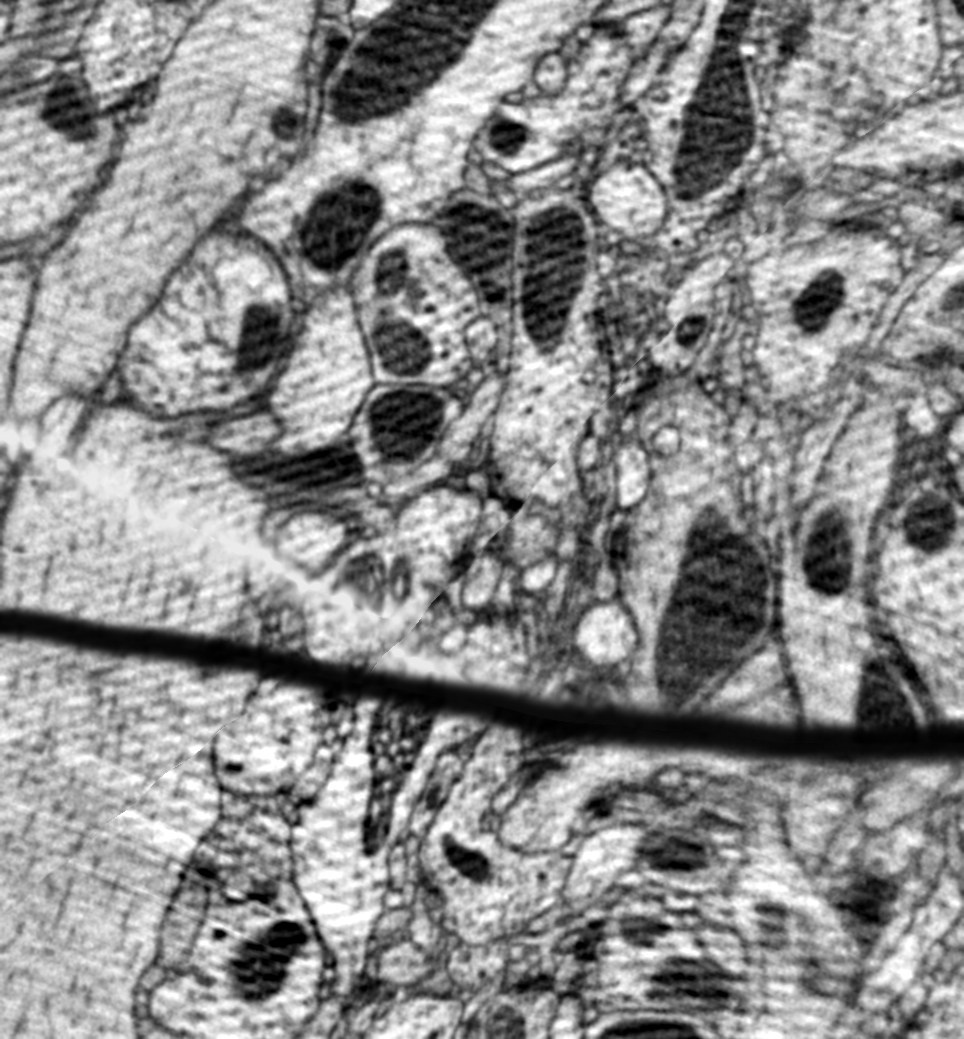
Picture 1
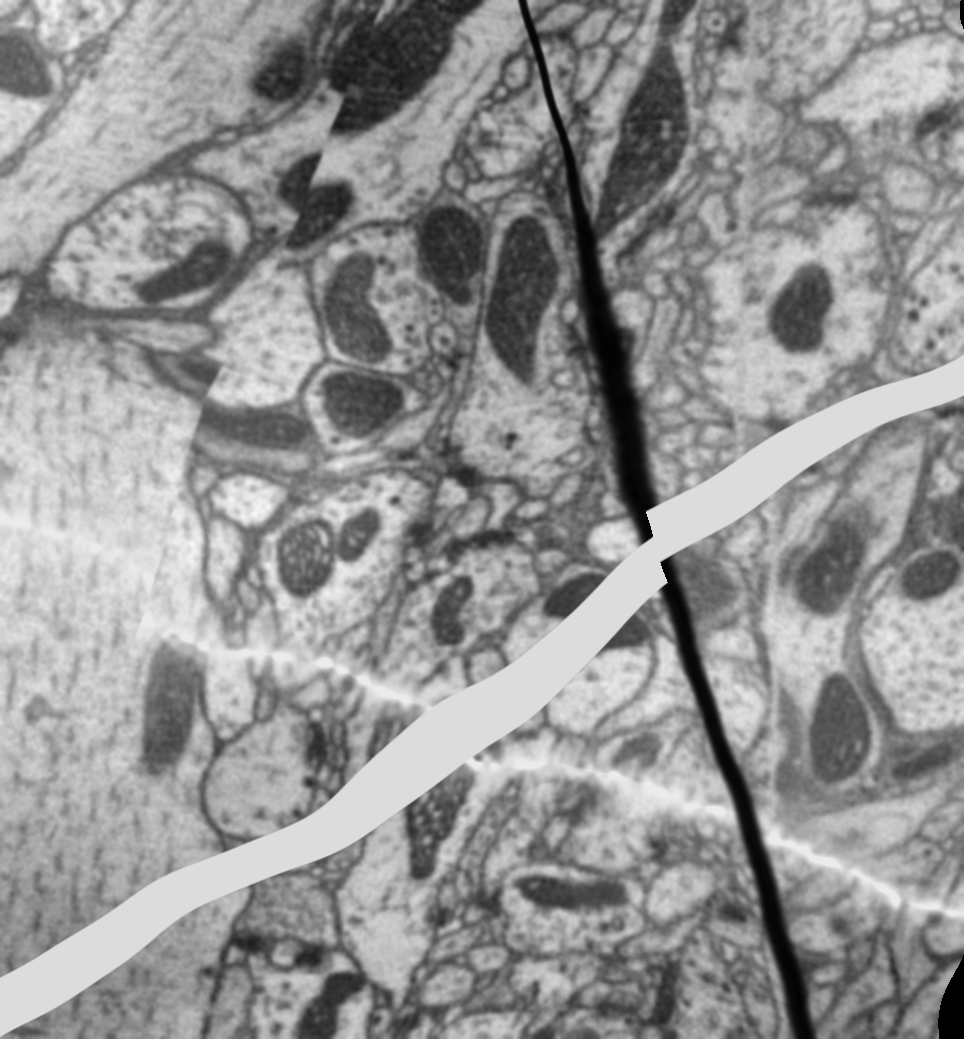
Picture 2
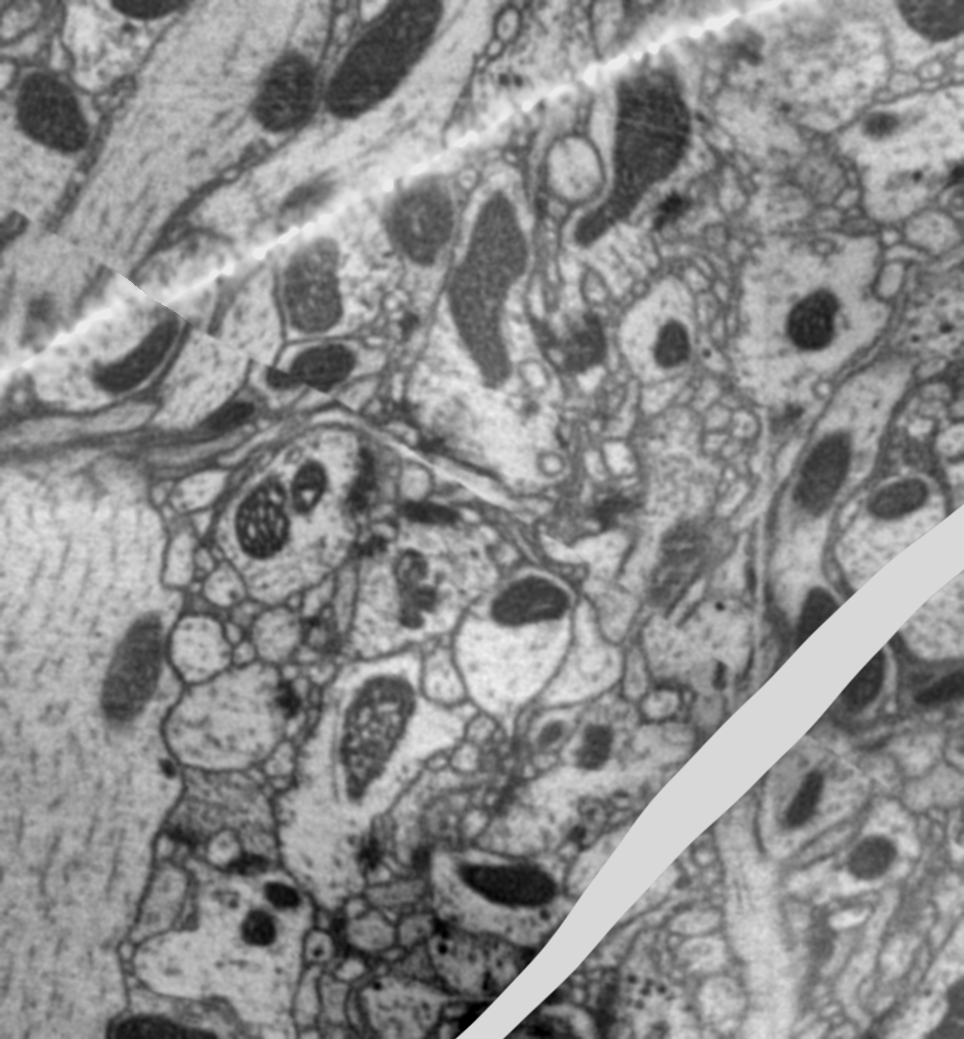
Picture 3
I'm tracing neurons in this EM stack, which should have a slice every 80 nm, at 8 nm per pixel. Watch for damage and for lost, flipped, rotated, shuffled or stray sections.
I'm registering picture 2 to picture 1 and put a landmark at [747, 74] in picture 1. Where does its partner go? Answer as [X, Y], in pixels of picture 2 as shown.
[684, 70]

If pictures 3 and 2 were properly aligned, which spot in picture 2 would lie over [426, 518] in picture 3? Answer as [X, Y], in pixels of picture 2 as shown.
[482, 546]

